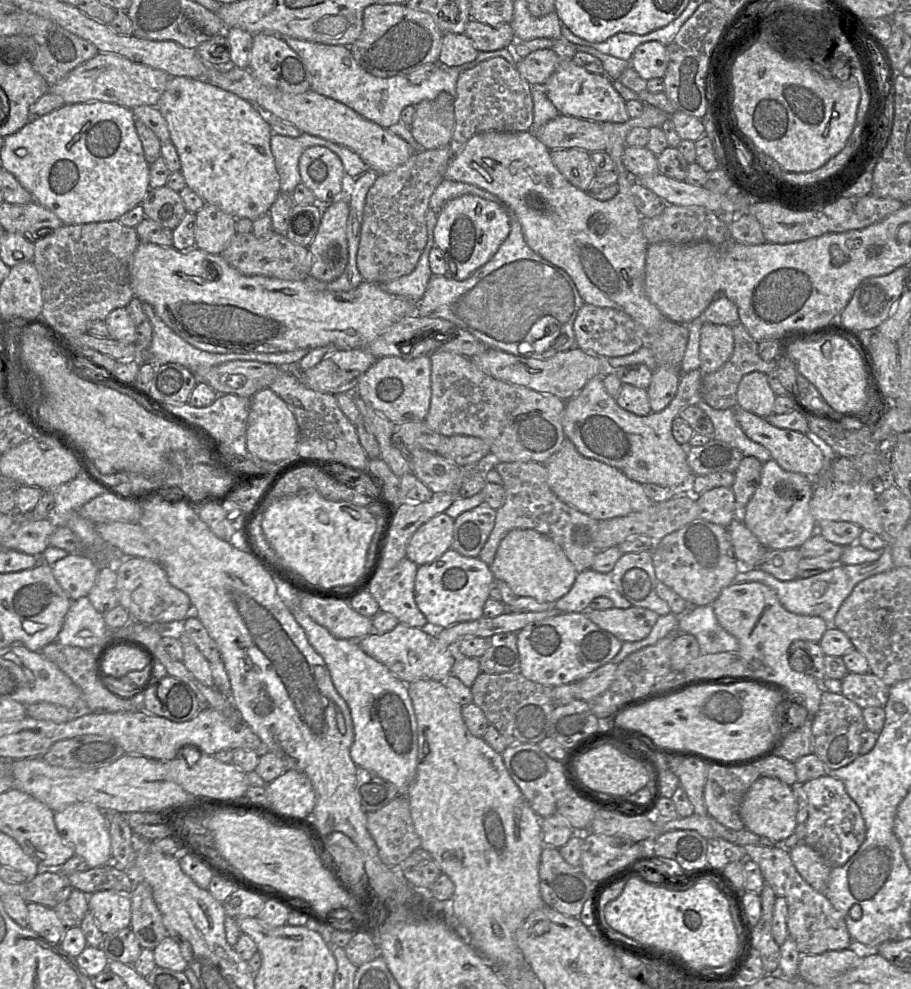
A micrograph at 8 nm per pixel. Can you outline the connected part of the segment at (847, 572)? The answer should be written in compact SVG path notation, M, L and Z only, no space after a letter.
M890 541L883 548L882 555L874 562L857 565L837 564L832 569L808 577L791 581L780 581L771 574L757 568L741 568L733 583L759 582L772 588L786 610L797 615L819 616L826 622L827 629L835 628L834 619L844 600L850 595L854 587L861 581L889 571L894 567Z

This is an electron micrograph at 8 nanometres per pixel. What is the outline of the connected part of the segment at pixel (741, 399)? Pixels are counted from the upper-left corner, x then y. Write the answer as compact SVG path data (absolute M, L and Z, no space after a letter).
M753 371L744 375L738 385L738 406L763 418L773 413L776 397L768 383L768 375L763 372Z

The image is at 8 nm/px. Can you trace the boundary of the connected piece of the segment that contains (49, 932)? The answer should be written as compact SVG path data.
M27 903L29 928L46 940L60 944L67 929L53 908Z

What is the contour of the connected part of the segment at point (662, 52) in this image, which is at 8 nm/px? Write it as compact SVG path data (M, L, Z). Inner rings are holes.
M658 41L638 45L630 60L630 66L645 80L663 78L668 66L666 46Z

